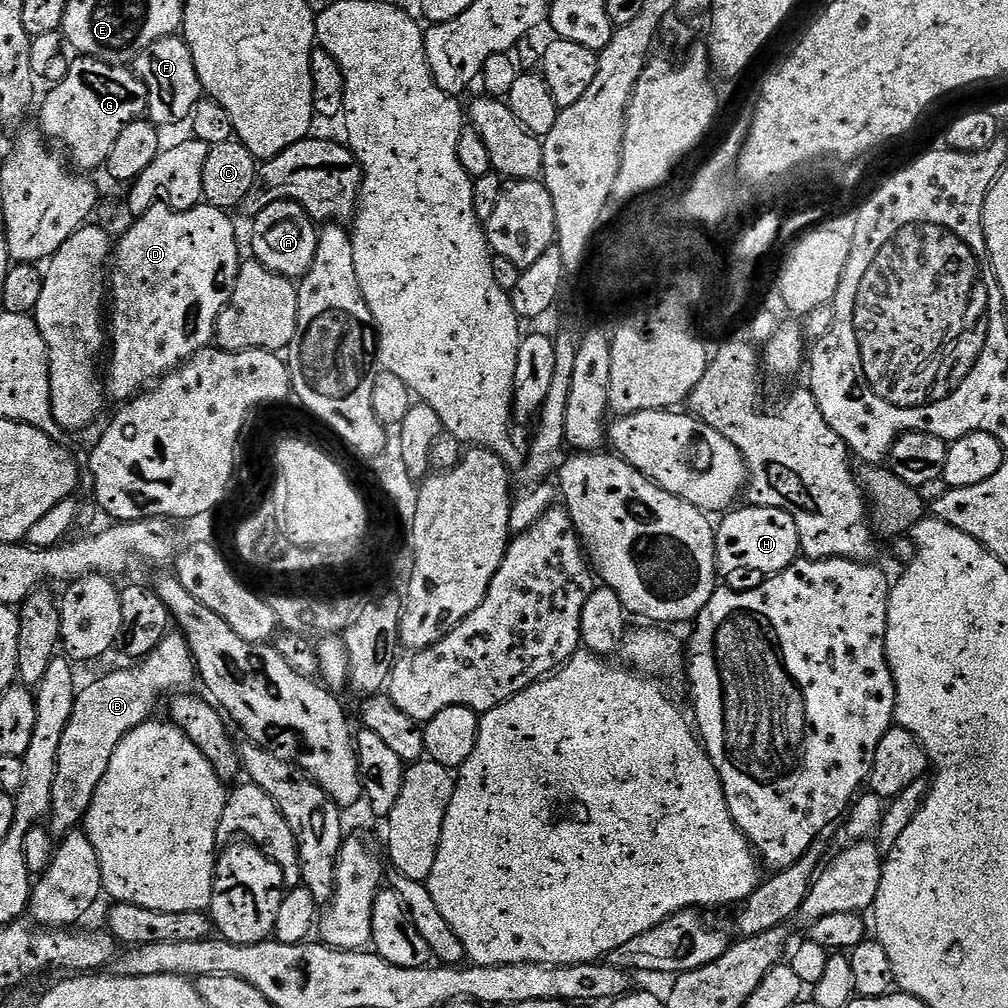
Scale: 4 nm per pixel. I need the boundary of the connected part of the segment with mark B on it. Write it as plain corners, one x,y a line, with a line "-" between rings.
169,631
164,641
143,660
133,663
132,668
120,668
117,672
108,672
97,678
93,684
79,689
74,702
74,714
70,714
70,722
66,722
66,731
62,733
62,742
58,745
58,774
54,774
54,798
50,813
50,831
53,837
62,838
66,834
77,831
81,827
84,816
90,810
90,802
94,798
94,790
98,790
98,782
102,782
102,774
106,774
106,766
110,766
110,758
114,758
114,750
118,750
118,742
130,734
147,720
153,719
156,703
165,696
183,693
192,683
197,683
196,662
192,659
192,651
179,631

